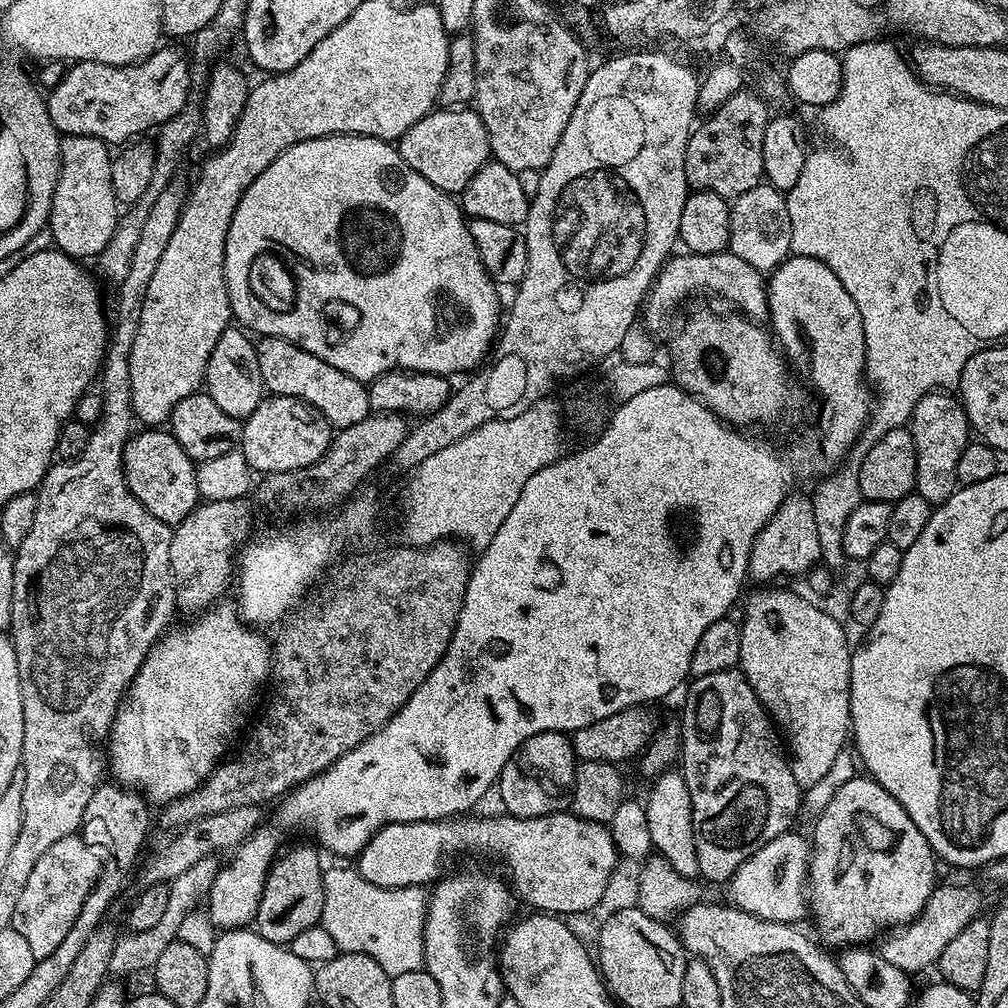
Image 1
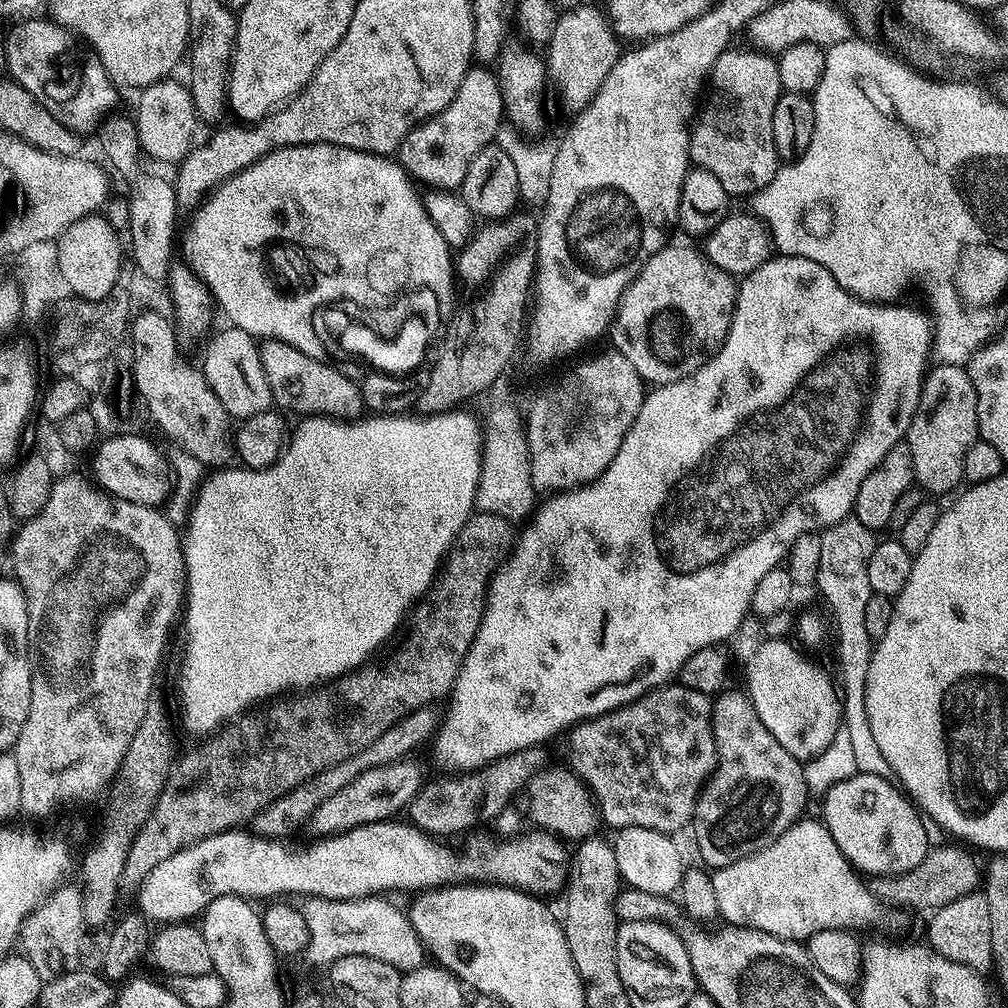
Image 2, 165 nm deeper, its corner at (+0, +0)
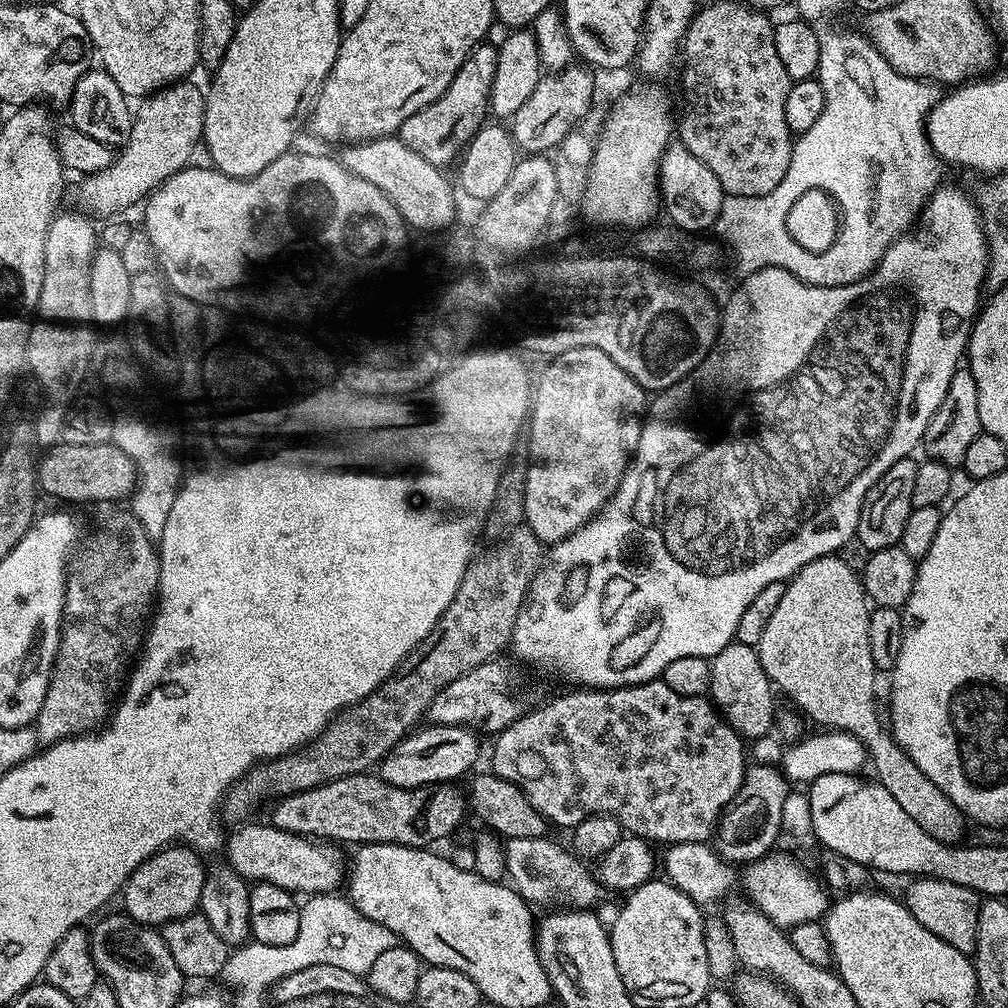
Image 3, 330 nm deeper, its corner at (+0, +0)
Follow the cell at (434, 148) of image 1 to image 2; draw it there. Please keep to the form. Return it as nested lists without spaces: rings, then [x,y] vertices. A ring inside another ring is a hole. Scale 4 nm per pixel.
[[[484,66],[469,67],[456,97],[437,116],[428,117],[406,134],[398,149],[398,163],[413,181],[429,184],[429,189],[459,189],[470,162],[495,141],[504,119],[504,103],[495,71]]]

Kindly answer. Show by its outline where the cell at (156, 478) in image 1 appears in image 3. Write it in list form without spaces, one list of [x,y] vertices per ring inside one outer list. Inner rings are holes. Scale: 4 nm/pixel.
[[[59,443],[39,457],[36,482],[41,493],[72,504],[96,504],[99,500],[127,501],[136,490],[136,467],[114,443],[74,446]]]

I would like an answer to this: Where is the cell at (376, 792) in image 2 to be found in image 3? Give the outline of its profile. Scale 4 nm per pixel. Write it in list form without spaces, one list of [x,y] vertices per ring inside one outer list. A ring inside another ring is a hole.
[[[434,724],[417,727],[399,744],[393,746],[391,752],[380,761],[378,775],[390,786],[399,788],[427,788],[456,782],[459,776],[467,777],[473,771],[472,763],[480,752],[476,736],[477,733],[473,729],[458,726]]]

